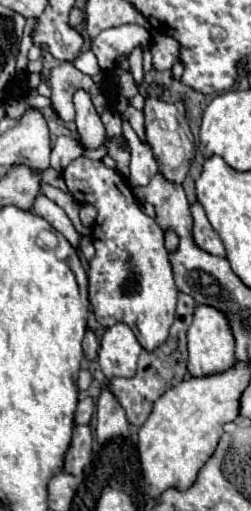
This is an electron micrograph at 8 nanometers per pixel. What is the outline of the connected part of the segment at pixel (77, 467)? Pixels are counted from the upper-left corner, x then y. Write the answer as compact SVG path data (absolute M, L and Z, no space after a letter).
M79 425L73 431L73 439L71 445L65 453L65 461L63 461L63 473L75 475L79 477L83 473L83 467L89 463L91 459L91 429L87 425Z

